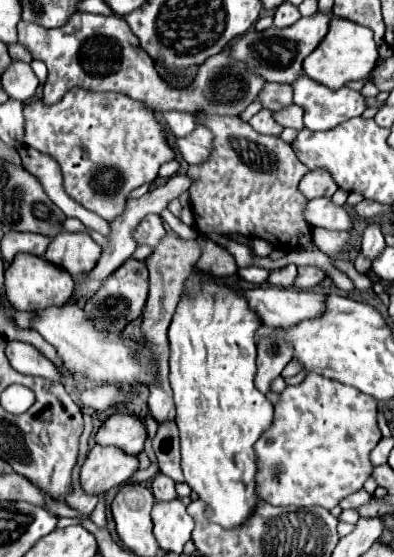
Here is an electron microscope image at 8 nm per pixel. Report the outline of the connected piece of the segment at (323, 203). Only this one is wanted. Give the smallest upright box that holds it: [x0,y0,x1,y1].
[305,197,353,231]

